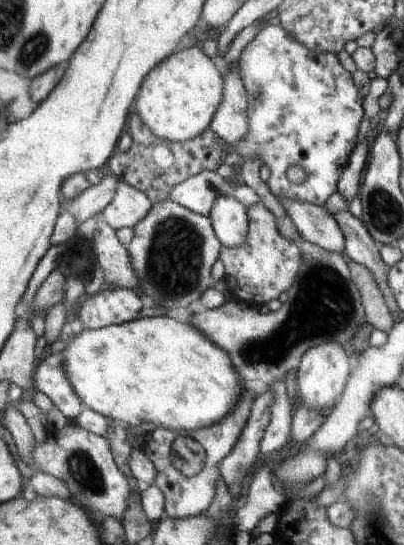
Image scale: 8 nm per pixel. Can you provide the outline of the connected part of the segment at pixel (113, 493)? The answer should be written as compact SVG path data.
M70 421L67 427L54 435L47 433L45 441L35 441L32 461L36 471L48 473L65 482L74 501L79 501L93 513L101 513L123 523L123 513L131 497L131 483L117 467L110 453L109 443L101 435L83 430L74 421Z

